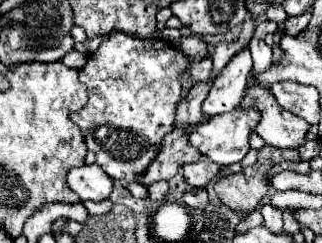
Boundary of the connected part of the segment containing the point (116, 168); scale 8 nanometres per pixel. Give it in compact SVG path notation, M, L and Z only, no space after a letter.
M114 31L112 35L106 35L100 47L88 55L86 65L80 69L80 81L88 87L88 103L80 111L70 115L74 125L80 127L88 147L84 163L100 165L114 181L134 181L136 175L144 173L156 157L162 137L172 131L176 101L182 97L182 87L178 79L180 73L188 71L196 81L206 81L212 69L212 61L206 57L200 63L192 63L192 69L188 67L188 59L162 39L138 39L134 35L126 35L124 31Z

